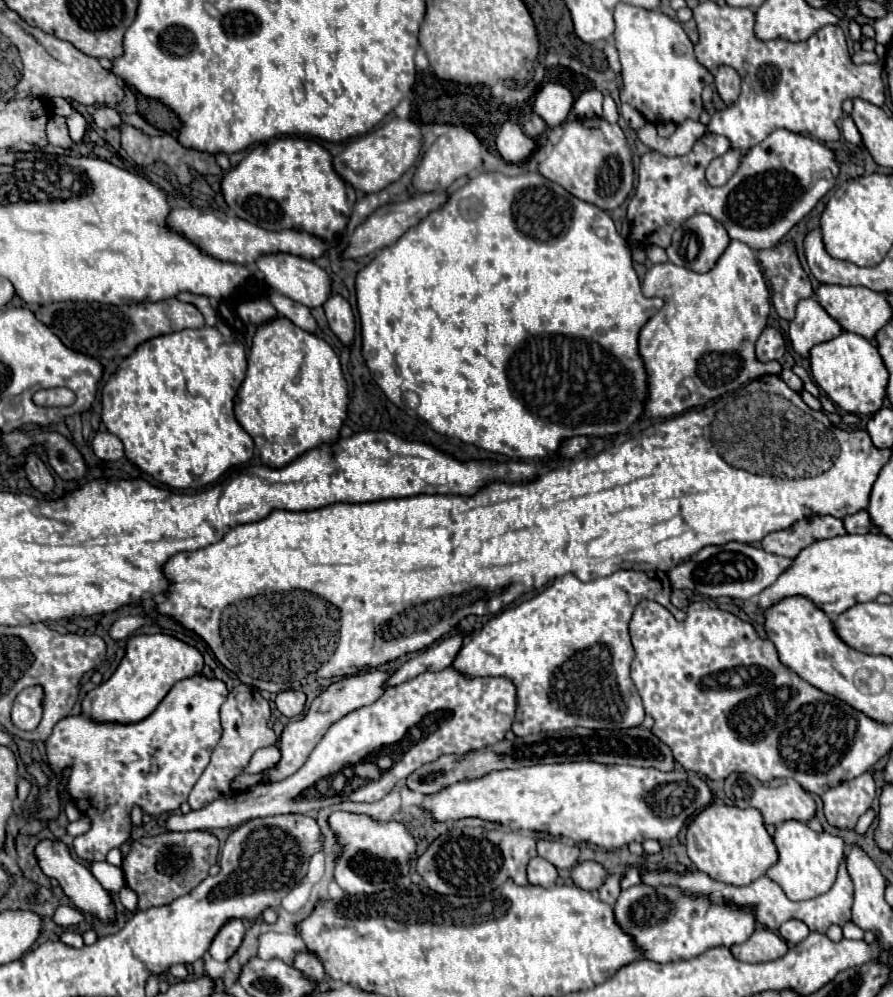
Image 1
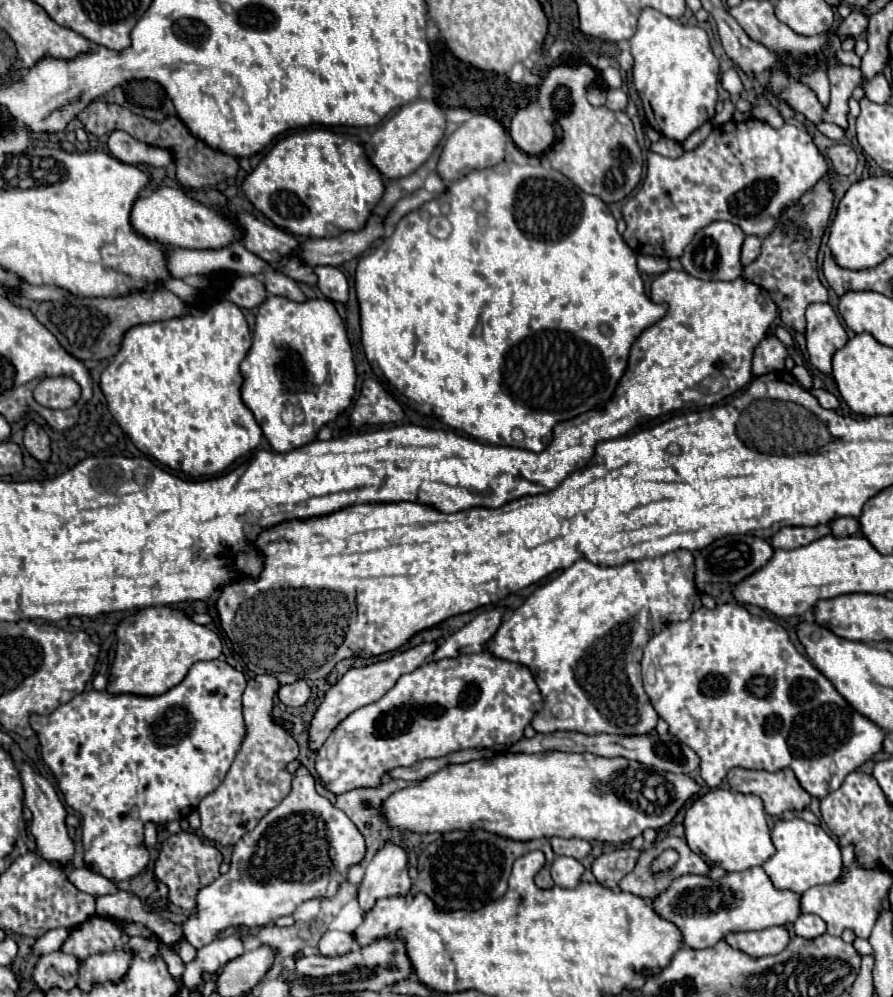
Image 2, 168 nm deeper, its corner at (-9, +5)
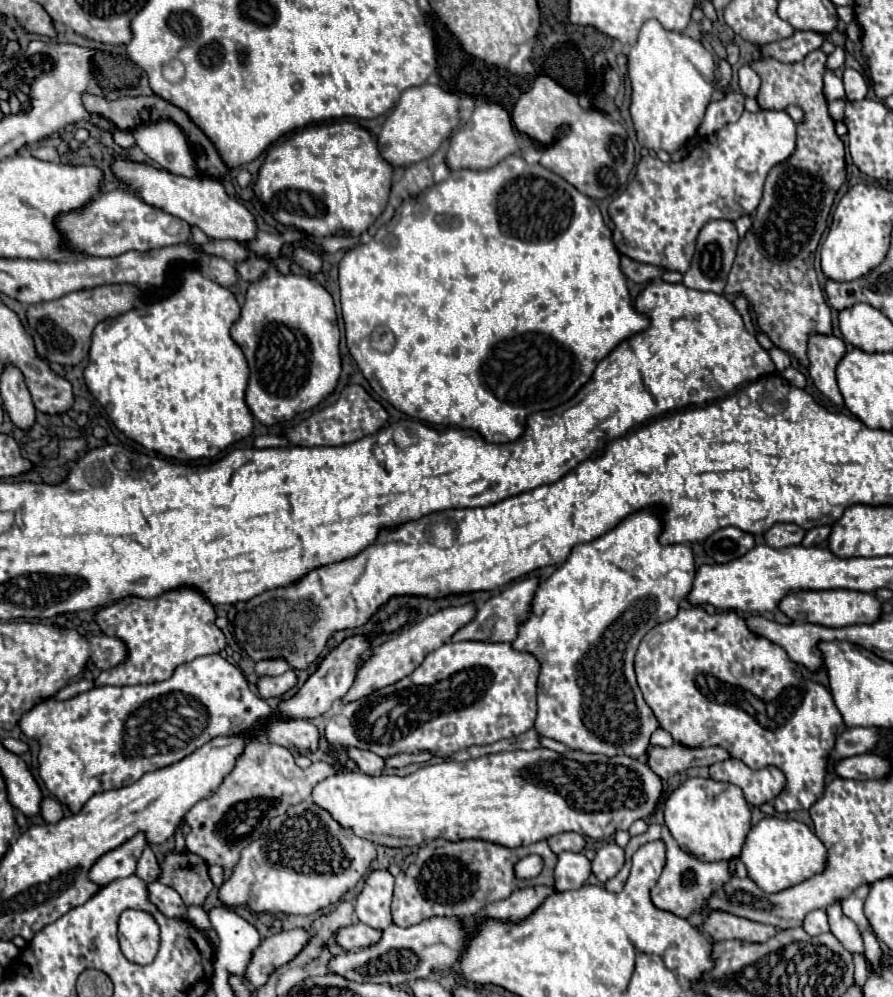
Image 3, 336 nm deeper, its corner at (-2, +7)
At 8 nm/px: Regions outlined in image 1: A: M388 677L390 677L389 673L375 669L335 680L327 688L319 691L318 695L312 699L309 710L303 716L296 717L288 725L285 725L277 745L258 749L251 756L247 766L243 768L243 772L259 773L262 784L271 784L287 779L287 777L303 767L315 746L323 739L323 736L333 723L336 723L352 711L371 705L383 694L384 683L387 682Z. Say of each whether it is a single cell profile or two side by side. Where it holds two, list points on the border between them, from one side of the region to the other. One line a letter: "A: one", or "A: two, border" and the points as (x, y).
A: two, border (277, 745), (279, 750), (278, 760), (273, 765), (264, 767), (258, 772)

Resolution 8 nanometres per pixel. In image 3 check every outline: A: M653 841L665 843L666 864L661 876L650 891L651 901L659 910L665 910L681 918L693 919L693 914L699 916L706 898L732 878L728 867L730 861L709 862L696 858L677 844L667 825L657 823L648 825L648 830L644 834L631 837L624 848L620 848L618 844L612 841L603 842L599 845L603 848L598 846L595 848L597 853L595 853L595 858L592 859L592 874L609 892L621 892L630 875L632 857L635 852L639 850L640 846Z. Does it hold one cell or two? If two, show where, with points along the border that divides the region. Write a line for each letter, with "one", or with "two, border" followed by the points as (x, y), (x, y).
A: two, border (624, 848), (623, 864), (603, 884)

